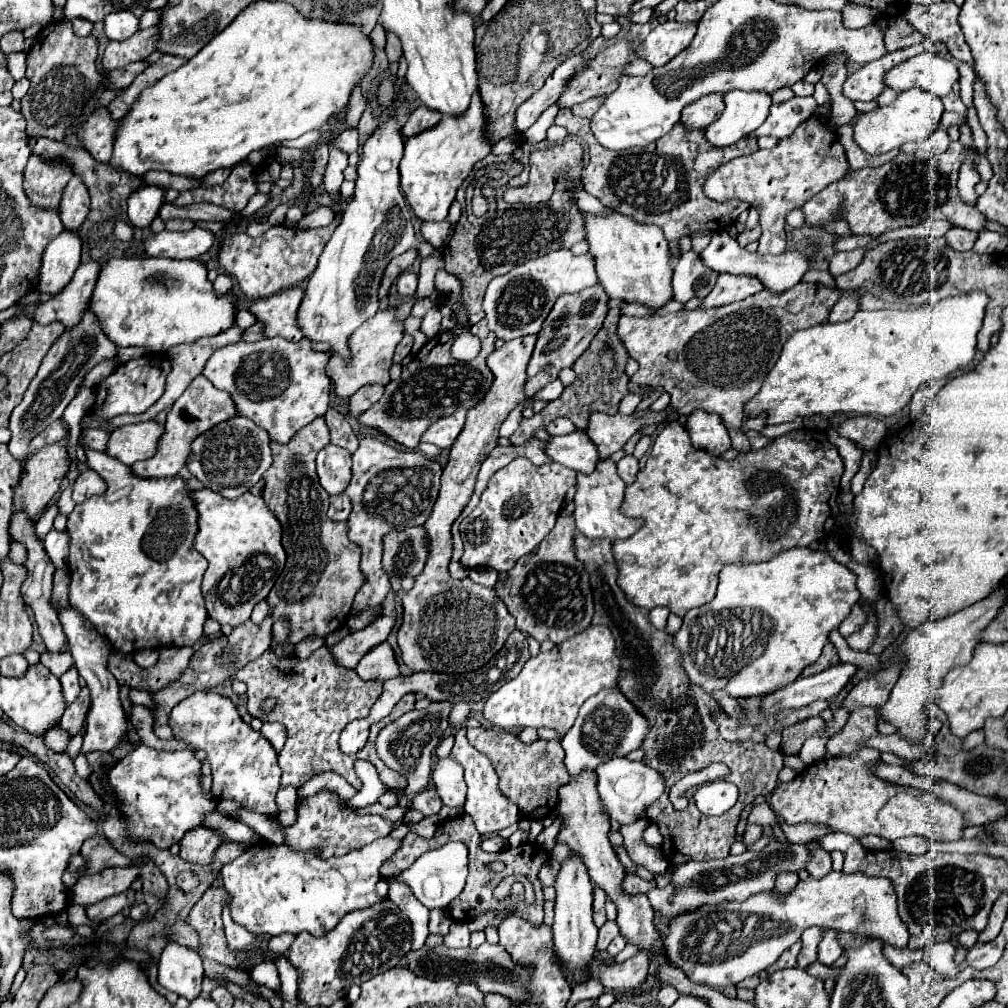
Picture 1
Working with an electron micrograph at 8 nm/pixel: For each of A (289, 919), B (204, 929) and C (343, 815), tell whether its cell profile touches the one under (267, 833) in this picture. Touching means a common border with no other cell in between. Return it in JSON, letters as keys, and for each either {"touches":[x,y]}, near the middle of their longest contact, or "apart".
{"A":{"touches":[272,843]},"B":"apart","C":{"touches":[284,835]}}

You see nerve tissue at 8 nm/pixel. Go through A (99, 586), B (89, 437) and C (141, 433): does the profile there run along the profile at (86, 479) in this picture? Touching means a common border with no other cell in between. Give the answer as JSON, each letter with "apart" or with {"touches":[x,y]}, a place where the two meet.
{"A":{"touches":[102,478]},"B":"apart","C":"apart"}

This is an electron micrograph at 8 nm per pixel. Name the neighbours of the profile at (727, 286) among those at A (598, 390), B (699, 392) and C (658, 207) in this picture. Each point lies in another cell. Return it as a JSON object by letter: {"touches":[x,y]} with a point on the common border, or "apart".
{"A":"apart","B":{"touches":[732,302]},"C":"apart"}

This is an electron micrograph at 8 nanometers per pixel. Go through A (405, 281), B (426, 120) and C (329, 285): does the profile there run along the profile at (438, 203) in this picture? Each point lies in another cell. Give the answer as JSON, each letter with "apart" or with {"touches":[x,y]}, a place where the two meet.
{"A":"apart","B":{"touches":[426,129]},"C":{"touches":[399,180]}}

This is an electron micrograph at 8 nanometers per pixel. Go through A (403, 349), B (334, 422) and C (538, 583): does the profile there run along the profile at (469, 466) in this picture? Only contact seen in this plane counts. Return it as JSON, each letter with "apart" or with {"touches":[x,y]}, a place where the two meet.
{"A":"apart","B":"apart","C":{"touches":[506,607]}}

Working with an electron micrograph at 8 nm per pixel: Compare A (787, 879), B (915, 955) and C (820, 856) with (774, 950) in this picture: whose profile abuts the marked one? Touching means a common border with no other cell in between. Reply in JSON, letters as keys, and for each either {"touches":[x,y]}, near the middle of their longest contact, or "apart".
{"A":{"touches":[788,891]},"B":{"touches":[895,946]},"C":{"touches":[821,876]}}

